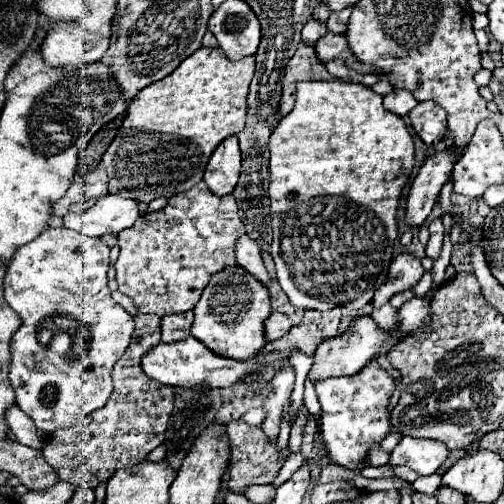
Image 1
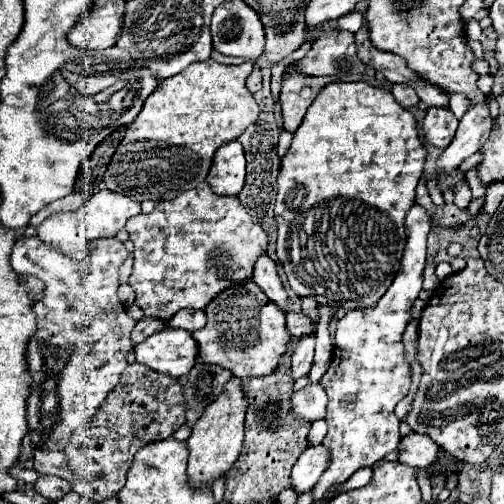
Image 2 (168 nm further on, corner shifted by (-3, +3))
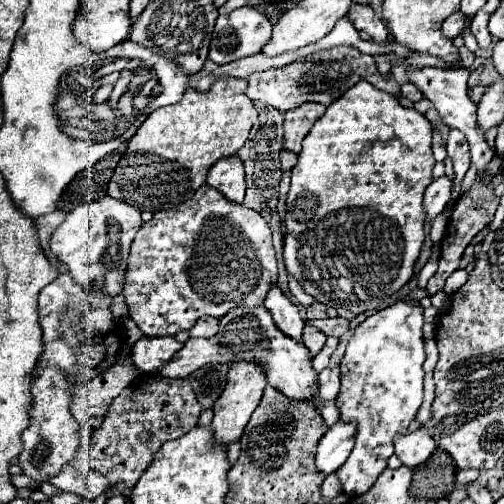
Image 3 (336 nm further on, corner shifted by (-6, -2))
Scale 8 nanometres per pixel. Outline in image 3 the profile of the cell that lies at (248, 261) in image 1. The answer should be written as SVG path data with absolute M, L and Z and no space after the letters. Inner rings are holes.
M275 285L275 289L271 289L271 293L267 295L265 301L265 309L271 313L273 323L277 325L279 331L283 331L287 337L303 343L303 325L305 321L301 319L299 307L293 305L283 293L281 289Z

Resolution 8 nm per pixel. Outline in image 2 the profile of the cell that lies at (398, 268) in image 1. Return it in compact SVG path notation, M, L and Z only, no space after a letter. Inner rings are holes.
M414 208L406 216L406 248L404 248L404 258L400 264L398 274L394 276L392 286L386 290L386 294L378 300L374 308L358 308L346 312L338 320L338 330L336 330L336 348L334 356L330 362L330 368L322 376L320 384L324 386L328 394L328 408L326 408L326 422L328 422L328 434L324 438L324 446L330 448L330 466L318 480L318 484L312 488L314 500L322 498L332 486L338 486L346 482L356 470L364 466L372 466L374 462L382 460L388 452L396 450L400 442L400 420L394 414L394 406L398 400L402 400L410 388L410 364L404 358L404 348L402 348L402 332L410 320L410 306L418 298L418 292L422 290L422 270L426 264L426 234L430 232L430 216L426 214L424 208Z

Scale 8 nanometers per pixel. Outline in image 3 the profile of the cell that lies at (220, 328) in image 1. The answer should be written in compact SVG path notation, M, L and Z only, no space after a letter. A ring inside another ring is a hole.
M237 307L231 309L221 319L221 329L215 337L205 339L205 341L187 341L179 353L173 355L173 359L161 367L161 375L169 379L185 379L193 371L201 369L203 365L209 363L235 363L235 361L255 361L265 365L267 381L271 387L281 391L285 397L293 401L307 401L311 403L317 395L317 373L313 371L311 365L311 353L305 345L299 345L297 341L291 341L291 337L283 337L279 329L275 329L275 323L271 321L271 315L263 307L247 309L247 307Z

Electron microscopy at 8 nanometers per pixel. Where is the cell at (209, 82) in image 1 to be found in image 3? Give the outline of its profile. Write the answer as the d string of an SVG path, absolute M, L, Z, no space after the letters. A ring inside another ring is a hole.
M225 77L223 81L217 81L211 87L211 93L195 93L195 89L189 89L179 103L153 111L127 143L127 151L117 163L113 177L109 181L107 195L151 213L173 209L191 199L193 193L205 183L209 169L219 159L235 155L245 145L249 131L257 121L257 109L253 101L245 95L245 89L247 89L245 79Z

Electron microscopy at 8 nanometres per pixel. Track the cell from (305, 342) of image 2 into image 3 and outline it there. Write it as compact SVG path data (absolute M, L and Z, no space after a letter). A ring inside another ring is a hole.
M305 325L305 329L303 329L303 343L305 343L305 347L311 351L311 355L319 353L321 345L325 343L325 339L327 339L327 337L325 337L323 333L319 333L317 327Z

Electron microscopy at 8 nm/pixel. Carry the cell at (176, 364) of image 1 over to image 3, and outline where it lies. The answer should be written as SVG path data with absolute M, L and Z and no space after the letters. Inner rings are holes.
M143 337L133 345L131 359L139 373L153 373L159 371L179 349L183 343L179 343L173 337Z

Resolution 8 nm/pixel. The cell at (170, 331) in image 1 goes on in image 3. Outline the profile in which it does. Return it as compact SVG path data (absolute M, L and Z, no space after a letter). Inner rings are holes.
M207 317L207 319L199 319L195 327L189 331L189 335L191 337L213 337L217 331L219 331L219 319Z

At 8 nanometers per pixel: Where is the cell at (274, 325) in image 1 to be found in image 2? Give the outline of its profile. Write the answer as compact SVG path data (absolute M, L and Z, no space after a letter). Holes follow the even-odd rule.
M286 312L286 330L290 336L304 336L310 334L314 328L312 322L308 322L308 318L304 318L302 314Z

